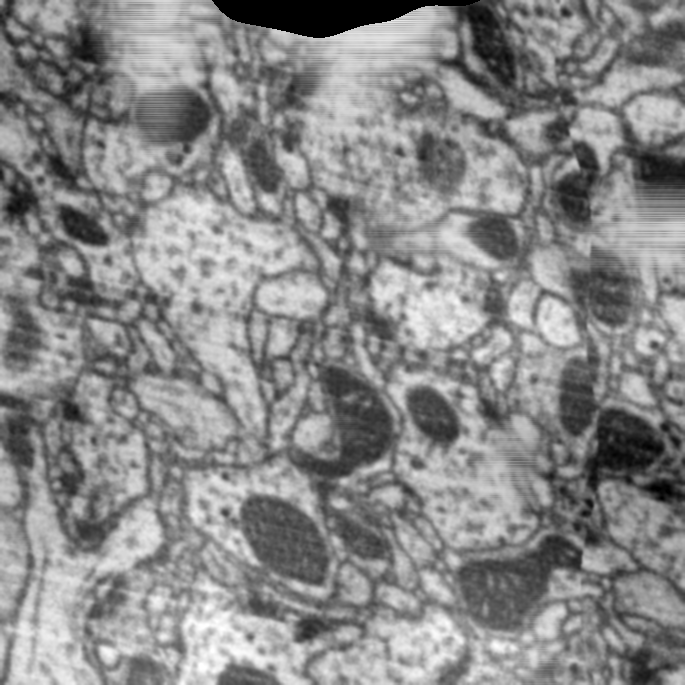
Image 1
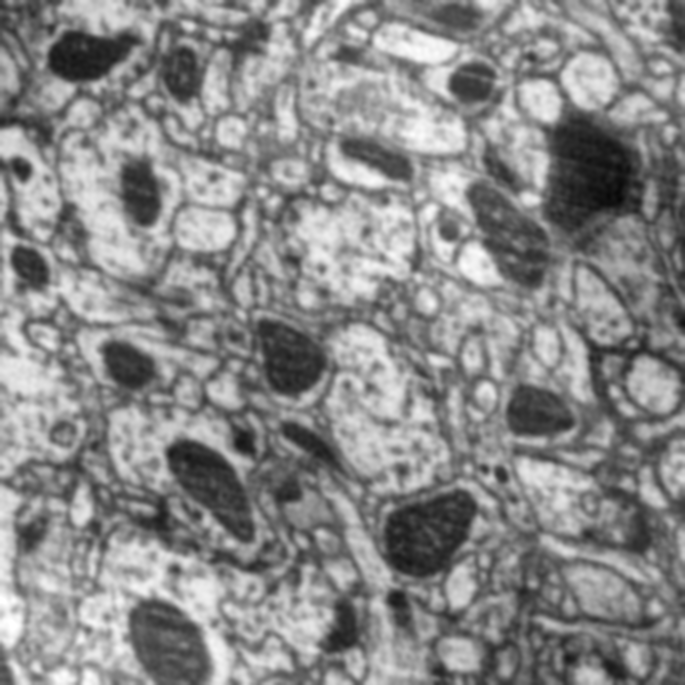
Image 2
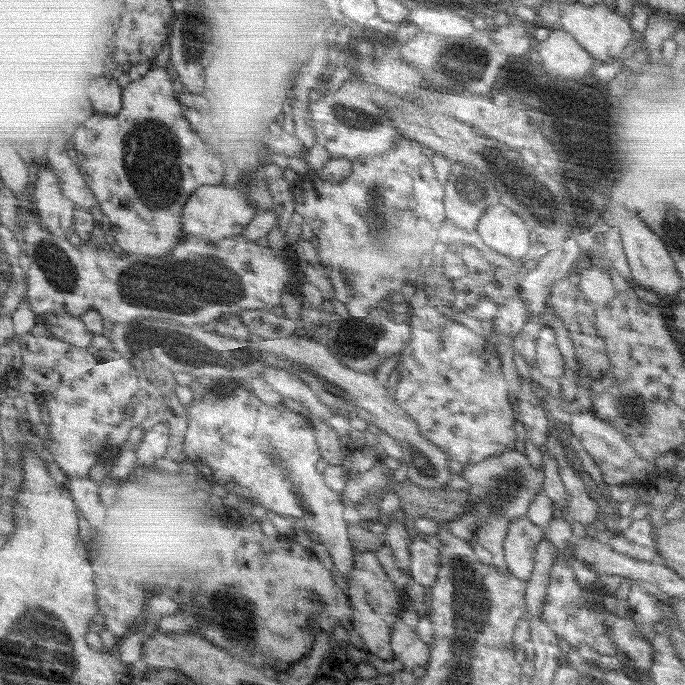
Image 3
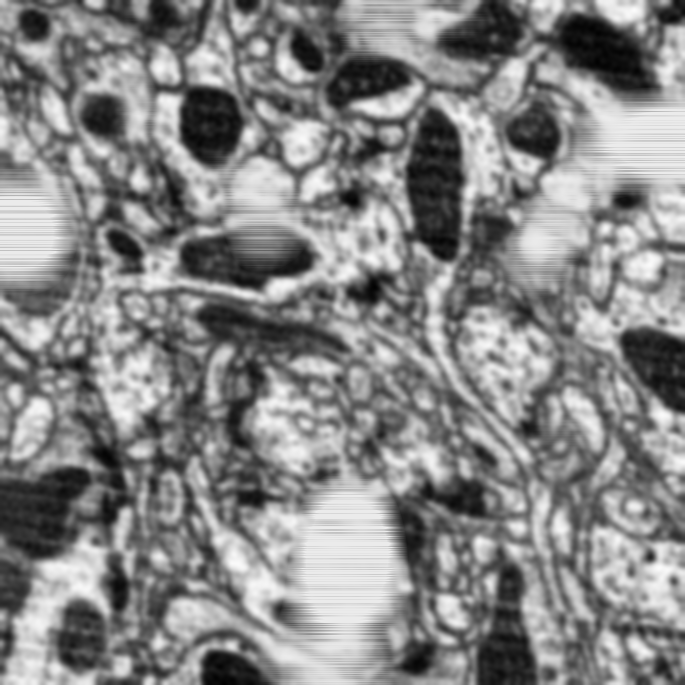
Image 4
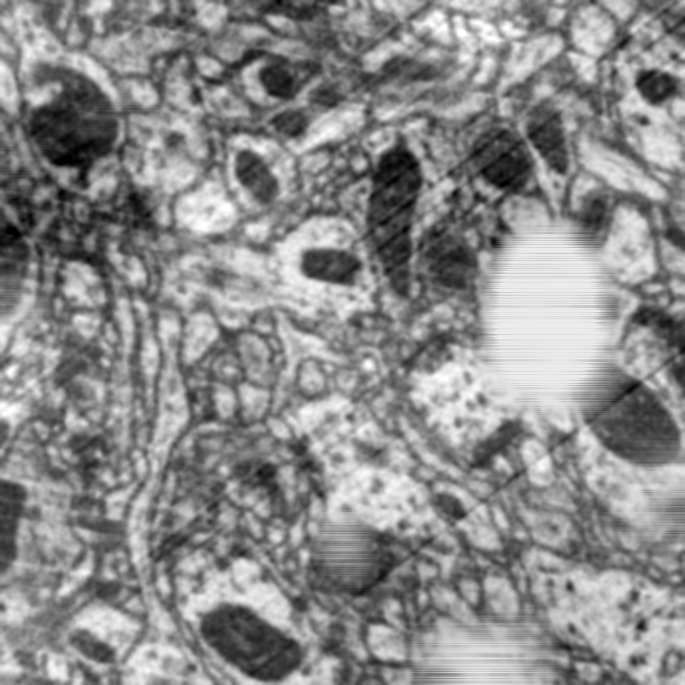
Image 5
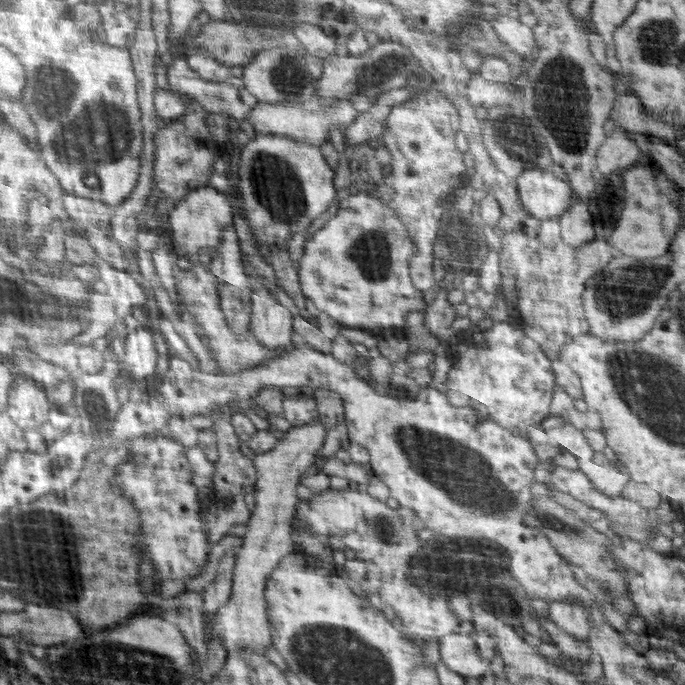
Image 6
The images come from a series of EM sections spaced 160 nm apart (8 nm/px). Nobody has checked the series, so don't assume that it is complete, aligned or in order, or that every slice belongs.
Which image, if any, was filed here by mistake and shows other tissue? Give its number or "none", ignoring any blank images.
none

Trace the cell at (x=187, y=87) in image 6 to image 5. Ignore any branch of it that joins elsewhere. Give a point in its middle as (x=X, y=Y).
(x=221, y=100)

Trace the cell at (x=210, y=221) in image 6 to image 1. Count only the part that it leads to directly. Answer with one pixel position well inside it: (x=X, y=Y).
(x=300, y=296)

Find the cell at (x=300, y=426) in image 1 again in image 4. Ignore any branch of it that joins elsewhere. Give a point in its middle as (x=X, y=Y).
(x=305, y=364)

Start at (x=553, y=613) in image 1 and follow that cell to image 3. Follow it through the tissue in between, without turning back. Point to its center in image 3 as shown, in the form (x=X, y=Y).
(x=523, y=536)

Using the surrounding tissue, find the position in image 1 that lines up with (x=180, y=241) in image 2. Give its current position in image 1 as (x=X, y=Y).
(x=259, y=305)

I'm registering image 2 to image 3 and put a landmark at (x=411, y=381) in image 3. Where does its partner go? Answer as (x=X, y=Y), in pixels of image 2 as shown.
(x=354, y=414)

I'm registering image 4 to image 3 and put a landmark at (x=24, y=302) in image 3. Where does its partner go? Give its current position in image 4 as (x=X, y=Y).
(x=85, y=280)

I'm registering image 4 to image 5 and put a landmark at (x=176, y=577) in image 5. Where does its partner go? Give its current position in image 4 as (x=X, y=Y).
(x=234, y=554)

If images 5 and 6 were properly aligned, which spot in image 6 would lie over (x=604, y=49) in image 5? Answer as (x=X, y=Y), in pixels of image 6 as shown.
(x=612, y=29)

